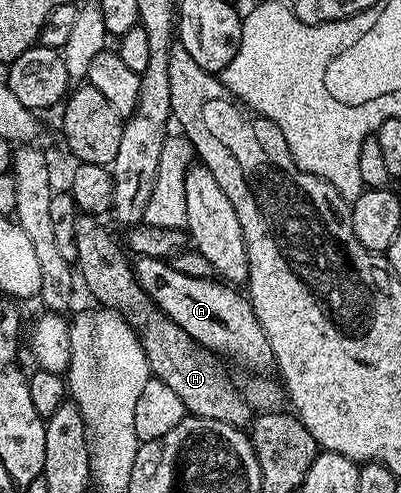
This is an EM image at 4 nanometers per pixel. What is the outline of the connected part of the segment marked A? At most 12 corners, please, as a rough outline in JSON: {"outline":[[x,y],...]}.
{"outline":[[138,256],[138,285],[204,349],[274,357],[251,300],[226,282]]}

